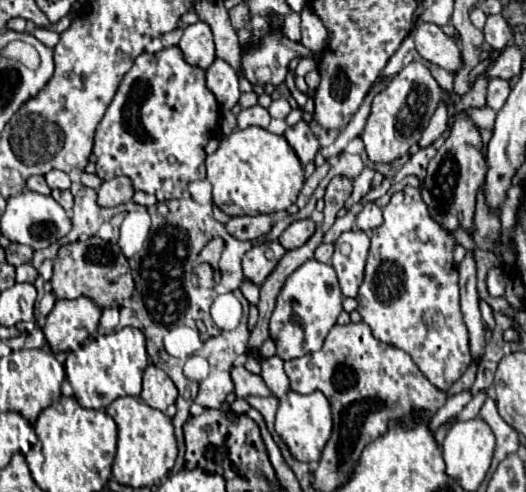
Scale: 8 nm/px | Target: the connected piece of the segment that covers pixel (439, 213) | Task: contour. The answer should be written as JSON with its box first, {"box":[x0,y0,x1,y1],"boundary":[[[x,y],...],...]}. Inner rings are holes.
{"box":[420,74,486,236],"boundary":[[[480,74],[474,82],[472,92],[462,96],[462,100],[456,104],[456,122],[452,126],[452,132],[446,138],[444,146],[430,160],[424,184],[420,188],[422,200],[426,202],[430,216],[450,234],[454,234],[458,228],[464,228],[470,236],[474,234],[474,200],[486,174],[486,162],[480,152],[482,140],[478,128],[472,124],[470,118],[464,118],[460,110],[468,106],[484,106],[484,104],[486,104],[486,74]]]}

